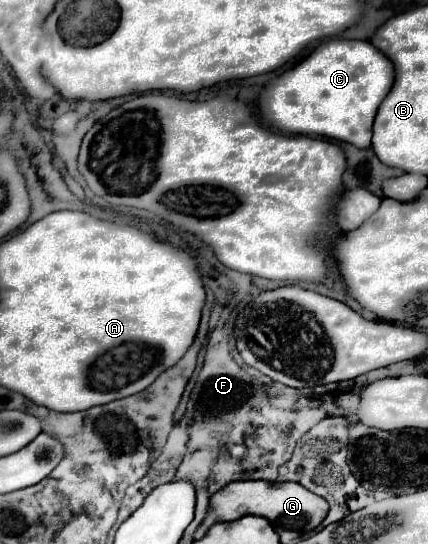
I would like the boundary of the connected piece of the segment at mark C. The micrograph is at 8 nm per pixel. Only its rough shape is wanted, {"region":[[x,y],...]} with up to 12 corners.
{"region":[[327,39],[265,83],[277,131],[367,149],[391,61]]}

